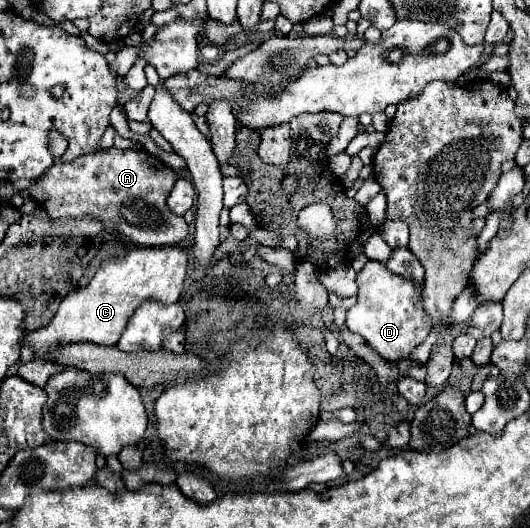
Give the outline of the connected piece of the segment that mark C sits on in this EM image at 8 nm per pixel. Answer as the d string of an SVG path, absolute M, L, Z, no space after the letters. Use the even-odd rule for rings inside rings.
M133 247L127 251L125 257L105 261L85 289L75 289L61 301L49 325L25 335L23 345L33 349L33 359L43 361L49 361L47 353L61 345L71 343L117 345L129 317L141 303L149 299L159 301L163 305L179 301L187 261L189 255L181 247Z

